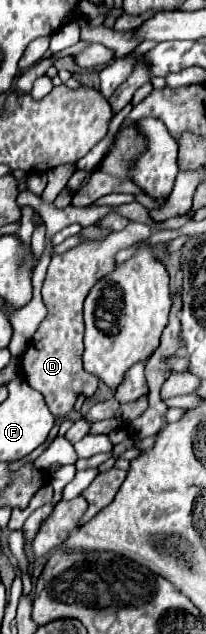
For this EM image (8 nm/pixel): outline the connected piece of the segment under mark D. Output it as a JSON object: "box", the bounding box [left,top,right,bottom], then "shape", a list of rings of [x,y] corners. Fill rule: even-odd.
{"box":[19,221,151,416],"shape":[[[131,221],[129,225],[118,232],[111,232],[101,240],[87,240],[79,246],[55,254],[51,258],[45,282],[43,282],[43,302],[47,306],[47,316],[39,324],[39,330],[35,332],[33,340],[29,342],[29,348],[19,360],[21,372],[35,390],[39,390],[47,406],[55,416],[65,416],[73,408],[77,394],[93,396],[99,384],[97,376],[91,376],[89,372],[83,372],[83,300],[91,286],[107,276],[115,268],[115,254],[127,246],[133,246],[137,240],[149,238],[151,230],[143,223]]]}

